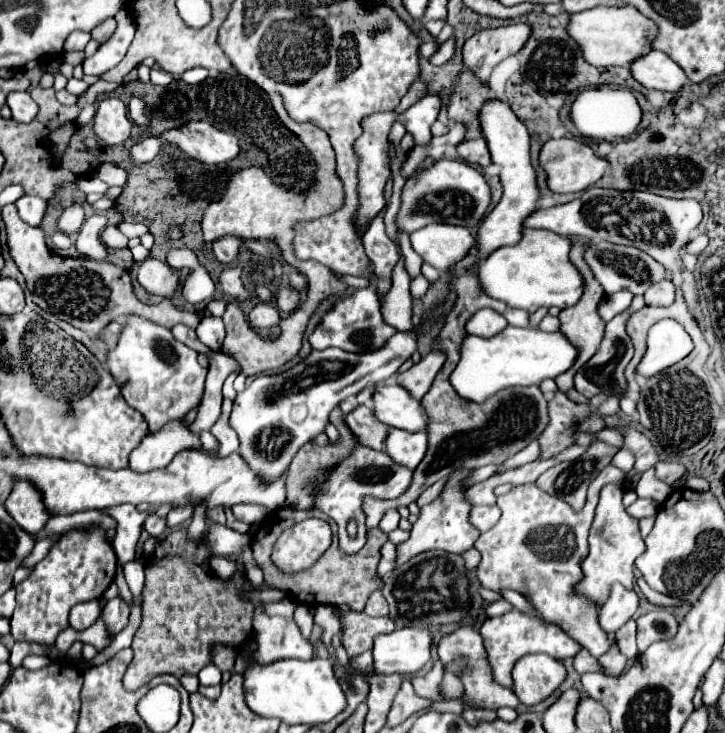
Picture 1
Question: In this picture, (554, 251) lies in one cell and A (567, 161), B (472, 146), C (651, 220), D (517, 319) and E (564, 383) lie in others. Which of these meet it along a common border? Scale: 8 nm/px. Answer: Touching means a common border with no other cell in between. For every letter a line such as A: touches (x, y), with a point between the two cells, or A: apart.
A: apart
B: apart
C: touches (548, 229)
D: touches (520, 309)
E: touches (582, 277)

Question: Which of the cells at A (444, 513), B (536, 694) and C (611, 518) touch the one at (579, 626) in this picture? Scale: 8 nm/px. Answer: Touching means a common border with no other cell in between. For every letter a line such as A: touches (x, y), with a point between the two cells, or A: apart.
A: touches (476, 540)
B: apart
C: touches (587, 546)

